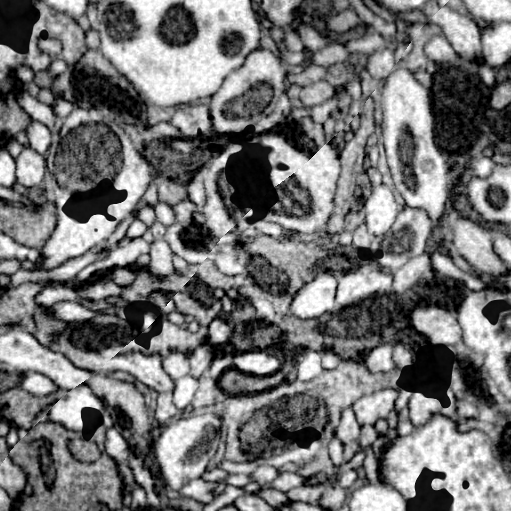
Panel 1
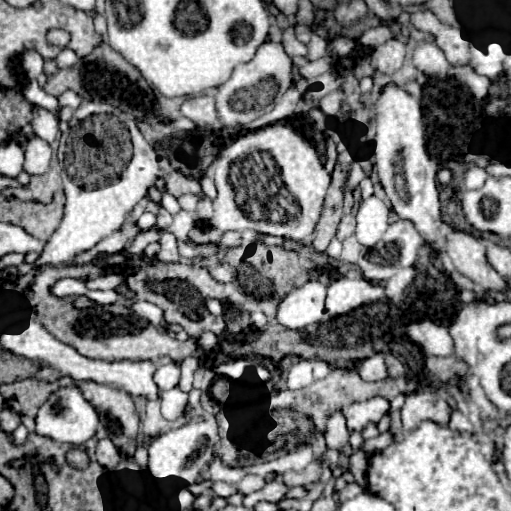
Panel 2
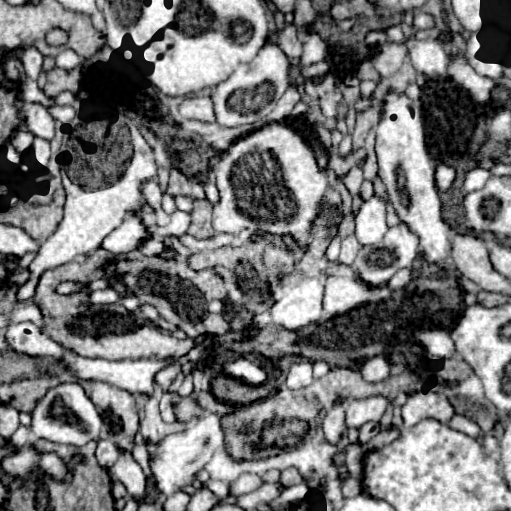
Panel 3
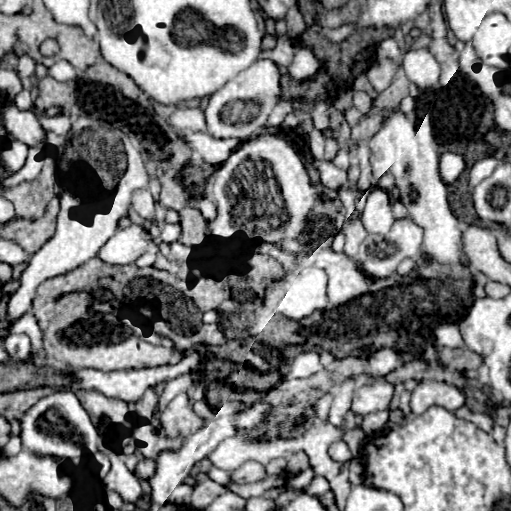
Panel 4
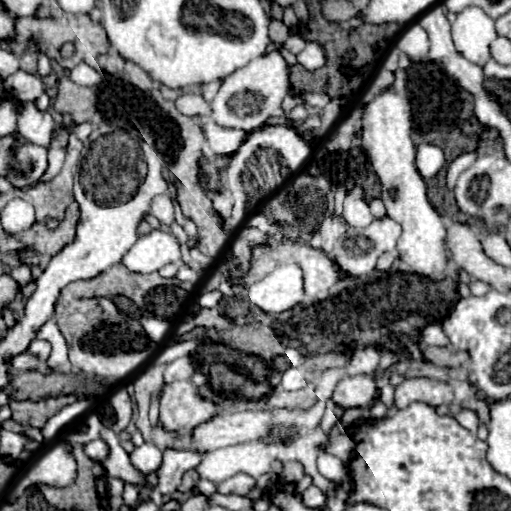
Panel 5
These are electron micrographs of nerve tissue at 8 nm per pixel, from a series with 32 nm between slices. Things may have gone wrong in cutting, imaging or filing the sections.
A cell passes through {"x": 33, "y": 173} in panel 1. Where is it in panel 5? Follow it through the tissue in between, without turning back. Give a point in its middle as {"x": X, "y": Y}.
{"x": 57, "y": 151}

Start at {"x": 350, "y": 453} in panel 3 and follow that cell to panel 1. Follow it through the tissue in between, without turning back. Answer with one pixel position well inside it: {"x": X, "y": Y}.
{"x": 372, "y": 467}

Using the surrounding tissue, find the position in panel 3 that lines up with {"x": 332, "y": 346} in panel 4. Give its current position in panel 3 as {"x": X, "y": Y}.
{"x": 326, "y": 357}

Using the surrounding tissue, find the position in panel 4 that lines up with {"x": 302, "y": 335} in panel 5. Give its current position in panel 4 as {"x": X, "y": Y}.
{"x": 322, "y": 340}

